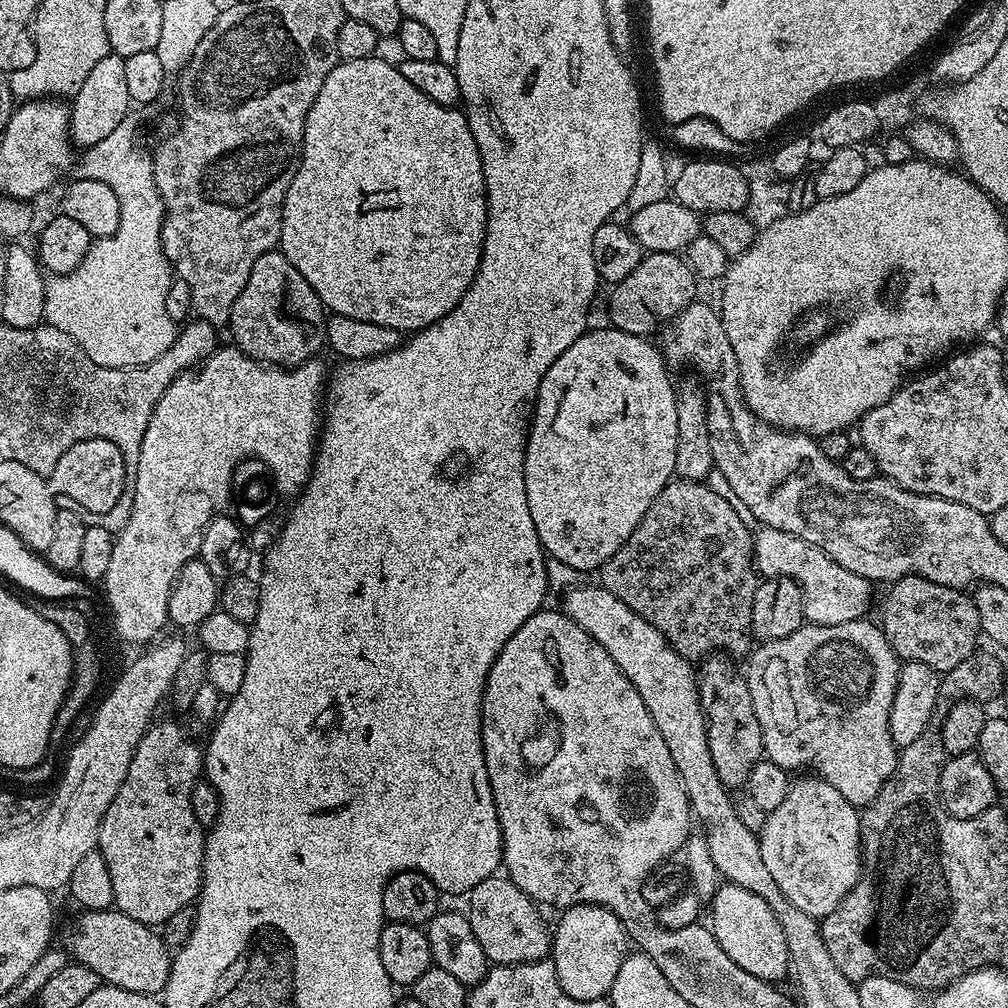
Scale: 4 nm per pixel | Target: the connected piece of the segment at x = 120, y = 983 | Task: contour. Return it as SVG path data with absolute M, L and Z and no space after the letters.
M119 910L81 911L79 915L68 932L66 943L75 963L94 970L103 983L113 984L122 990L134 990L147 996L163 993L172 969L172 956L160 940L159 931L142 922L134 922L134 918Z

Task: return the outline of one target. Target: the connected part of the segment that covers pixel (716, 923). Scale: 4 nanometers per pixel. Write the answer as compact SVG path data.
M724 882L713 894L710 907L710 929L731 961L754 978L769 982L780 982L784 975L789 975L788 947L784 945L782 926L774 910L770 910L768 903L758 898L758 894L750 894L750 890L742 890L742 886Z

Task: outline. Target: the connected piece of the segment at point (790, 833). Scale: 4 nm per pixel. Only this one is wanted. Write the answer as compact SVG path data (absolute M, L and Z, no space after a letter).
M811 779L789 783L786 802L765 815L764 828L758 835L762 862L766 862L770 878L778 882L778 890L798 910L823 918L837 908L860 877L860 812L830 782Z

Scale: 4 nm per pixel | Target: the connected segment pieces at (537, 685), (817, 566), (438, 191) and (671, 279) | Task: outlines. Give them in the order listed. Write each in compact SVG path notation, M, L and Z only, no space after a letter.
M548 611L534 613L517 630L514 638L502 646L494 666L490 666L480 707L486 770L504 843L502 868L508 879L513 880L537 905L553 904L556 910L563 910L575 904L597 904L611 911L620 908L620 912L624 912L624 904L628 904L628 900L636 900L636 888L642 888L649 872L671 861L675 857L672 855L675 852L677 855L683 849L684 841L690 835L688 823L691 825L694 820L692 809L688 806L684 787L680 785L674 758L670 758L670 750L662 734L658 734L658 726L654 726L654 718L650 718L646 702L642 702L642 694L634 690L630 678L618 670L618 662L614 662L614 658L610 658L610 654L606 654L600 643L590 638L590 634L586 634L578 622L564 615L563 611Z
M767 526L755 533L752 542L752 559L761 577L781 577L792 579L801 588L804 603L804 618L809 624L818 626L838 626L838 622L854 622L867 617L868 607L872 604L873 585L866 578L838 566L818 546L802 542L794 534L774 530Z
M377 54L370 58L340 60L334 70L326 74L326 82L322 82L322 90L318 90L318 98L314 98L306 114L300 165L294 174L294 182L290 182L290 190L286 190L282 205L282 230L278 250L292 263L294 270L298 270L298 274L302 274L306 282L310 282L314 294L318 294L329 313L358 318L362 322L374 322L377 326L386 326L401 334L411 334L421 332L426 326L438 322L438 318L450 314L450 310L458 306L462 294L466 294L466 290L474 282L486 234L488 195L484 193L484 171L478 142L470 130L467 116L459 107L438 106L438 102L426 98L422 90L417 90L407 78L402 78L395 63L383 60L382 56Z
M650 252L647 253L640 261L638 266L634 266L634 271L626 274L626 278L622 278L622 282L618 282L609 292L608 296L608 316L611 327L629 332L635 336L645 338L651 337L652 331L659 329L665 322L676 317L683 308L693 303L697 299L696 287L698 281L696 273L692 271L691 264L683 255L675 252Z

